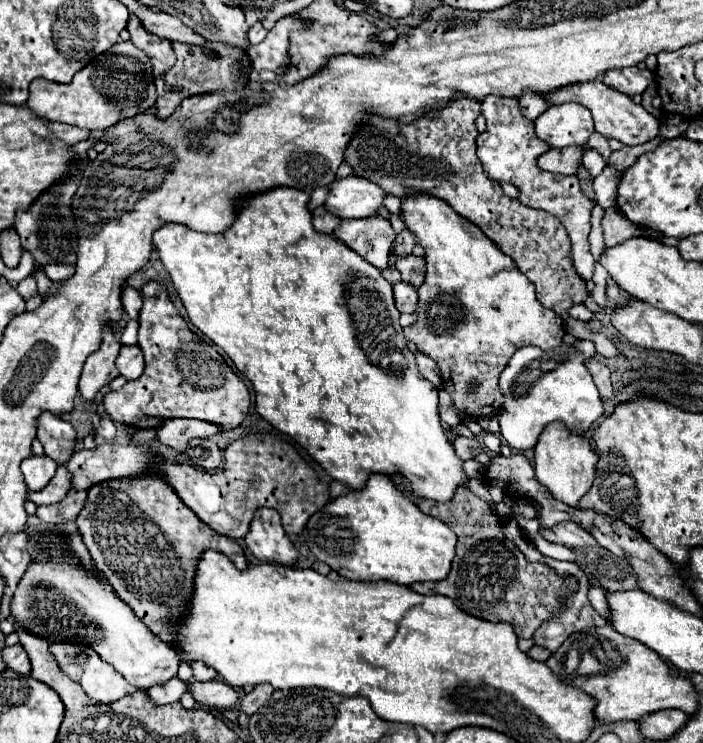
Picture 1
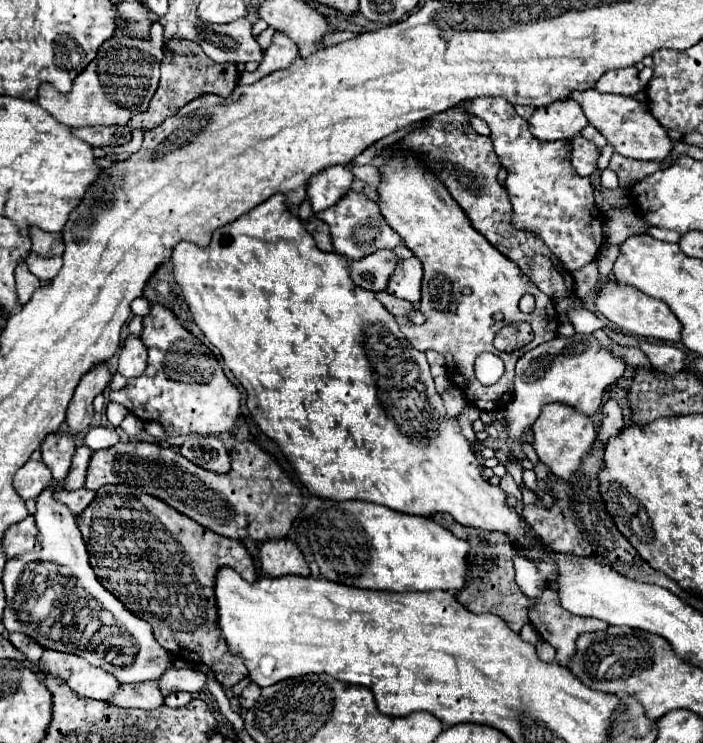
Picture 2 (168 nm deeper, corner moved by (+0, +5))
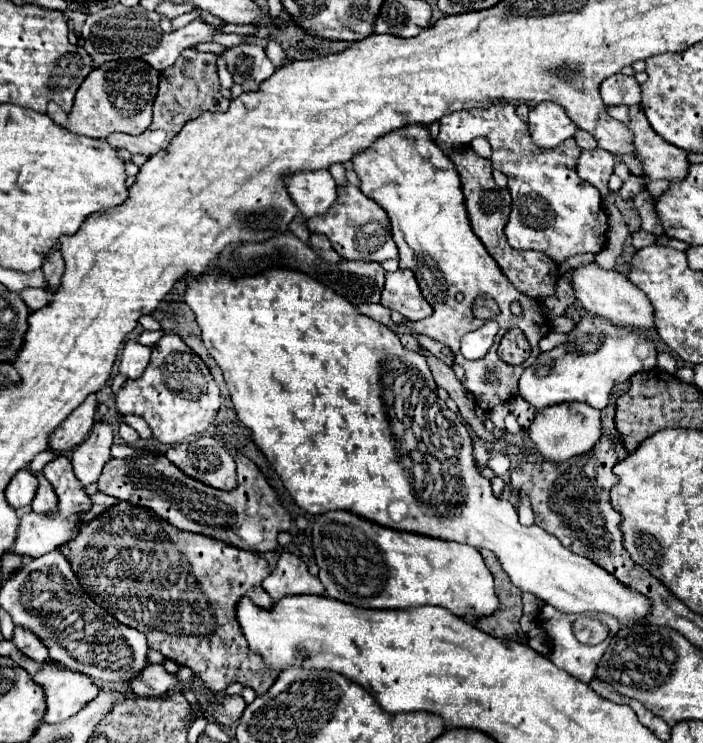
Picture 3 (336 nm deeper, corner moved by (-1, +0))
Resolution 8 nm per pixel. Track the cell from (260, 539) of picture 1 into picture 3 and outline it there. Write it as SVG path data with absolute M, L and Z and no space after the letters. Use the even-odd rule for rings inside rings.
M282 554L276 570L272 570L262 586L274 602L296 594L324 596L324 586L318 576L312 576L308 566L294 554Z

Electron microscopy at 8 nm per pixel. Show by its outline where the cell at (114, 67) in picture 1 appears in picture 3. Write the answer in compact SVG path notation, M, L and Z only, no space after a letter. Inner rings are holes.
M118 60L108 62L104 68L94 68L84 84L78 88L74 98L74 108L70 114L58 108L58 104L48 104L48 116L62 128L82 134L88 138L108 138L114 132L124 132L138 136L152 124L152 104L158 92L158 72L140 60Z

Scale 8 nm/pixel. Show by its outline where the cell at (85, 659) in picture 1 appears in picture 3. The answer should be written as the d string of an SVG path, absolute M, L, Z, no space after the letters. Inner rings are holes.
M48 660L44 670L34 676L34 682L44 688L46 714L42 720L48 724L68 720L100 692L100 688L88 676L66 668L56 670L52 660Z

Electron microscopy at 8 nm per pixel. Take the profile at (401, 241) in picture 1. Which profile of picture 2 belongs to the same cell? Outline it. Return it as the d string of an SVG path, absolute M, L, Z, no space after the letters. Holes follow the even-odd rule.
M379 249L365 259L351 261L351 279L363 289L383 291L393 275L399 259L393 249Z

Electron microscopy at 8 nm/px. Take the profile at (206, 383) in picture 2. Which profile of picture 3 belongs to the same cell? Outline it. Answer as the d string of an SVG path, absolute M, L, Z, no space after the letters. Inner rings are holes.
M176 334L162 336L158 346L152 348L152 358L144 374L136 380L128 378L124 386L116 392L116 410L122 416L126 414L142 416L152 428L154 438L160 440L162 444L178 444L190 436L202 436L202 432L212 424L220 408L220 390L216 382L212 378L210 380L200 378L200 382L196 382L196 368L190 370L190 360L186 370L180 368L182 364L178 366L170 364L166 368L164 350L170 350L170 344L174 344L172 350L190 350L186 346L180 346L178 338L180 336Z

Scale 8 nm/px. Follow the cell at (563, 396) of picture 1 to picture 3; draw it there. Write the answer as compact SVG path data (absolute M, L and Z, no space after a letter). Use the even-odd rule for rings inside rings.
M582 316L572 330L572 344L556 346L540 354L530 368L524 370L518 382L518 394L542 410L560 402L586 402L592 408L606 408L614 386L626 382L630 376L656 366L656 344L646 334L616 326L604 318Z

